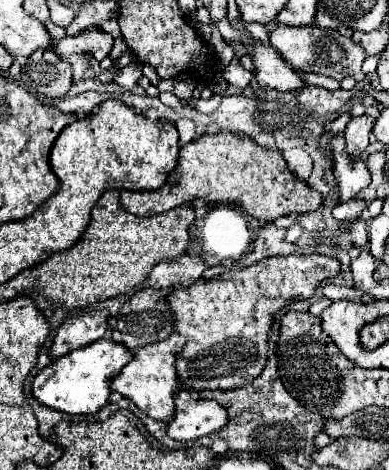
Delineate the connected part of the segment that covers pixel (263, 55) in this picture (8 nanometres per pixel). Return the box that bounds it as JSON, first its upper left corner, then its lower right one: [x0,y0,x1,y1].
[230,17,306,91]

